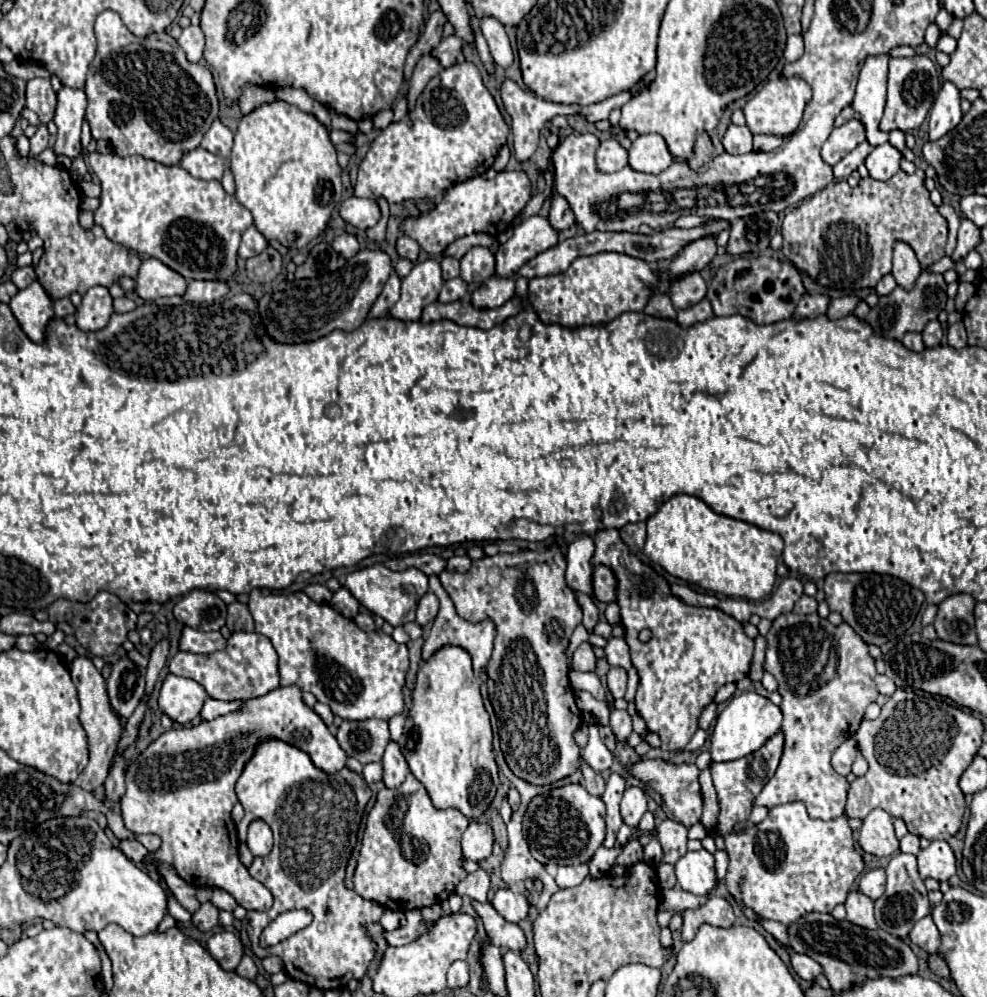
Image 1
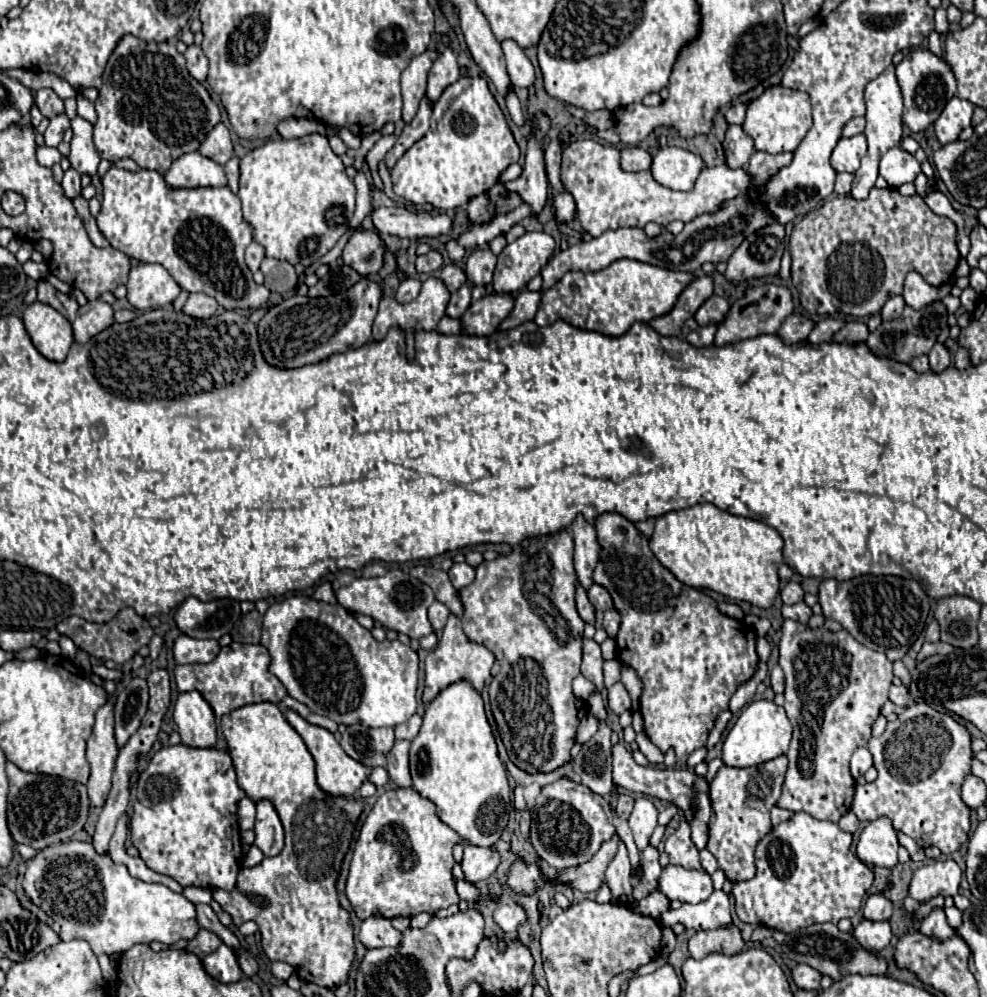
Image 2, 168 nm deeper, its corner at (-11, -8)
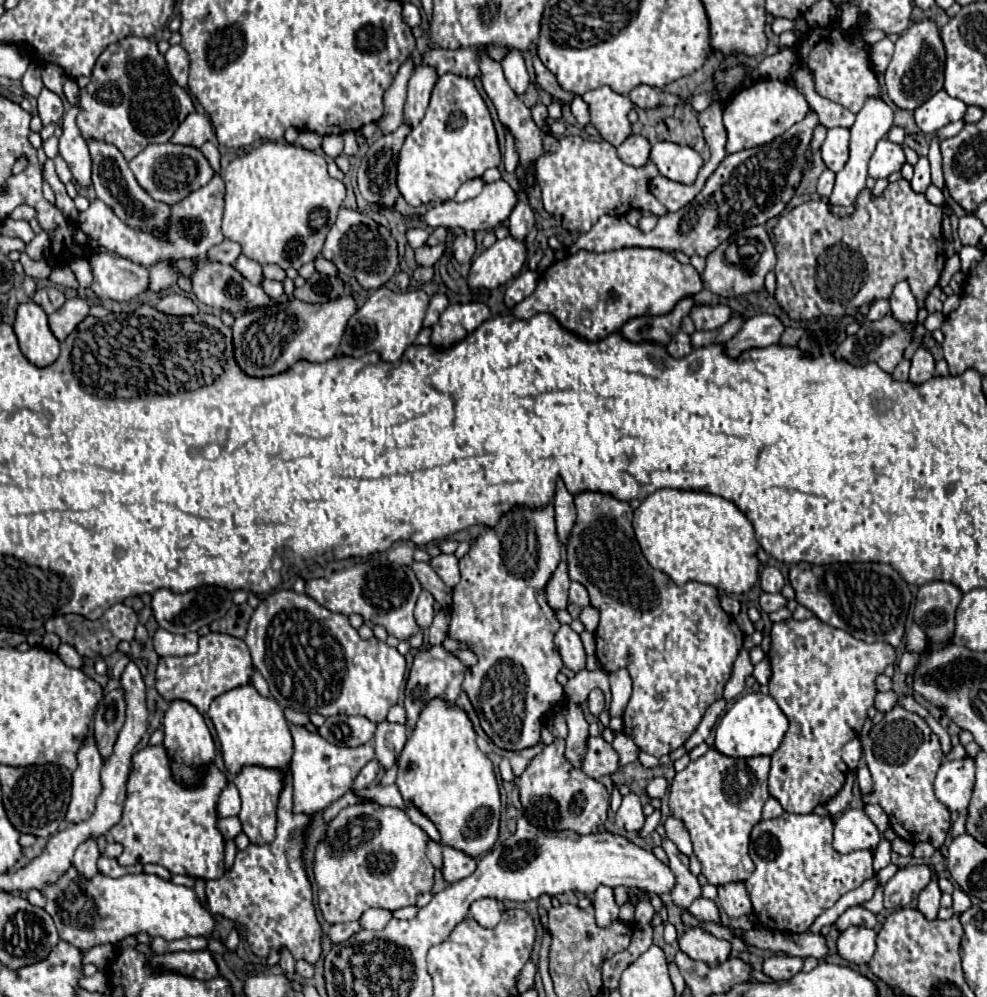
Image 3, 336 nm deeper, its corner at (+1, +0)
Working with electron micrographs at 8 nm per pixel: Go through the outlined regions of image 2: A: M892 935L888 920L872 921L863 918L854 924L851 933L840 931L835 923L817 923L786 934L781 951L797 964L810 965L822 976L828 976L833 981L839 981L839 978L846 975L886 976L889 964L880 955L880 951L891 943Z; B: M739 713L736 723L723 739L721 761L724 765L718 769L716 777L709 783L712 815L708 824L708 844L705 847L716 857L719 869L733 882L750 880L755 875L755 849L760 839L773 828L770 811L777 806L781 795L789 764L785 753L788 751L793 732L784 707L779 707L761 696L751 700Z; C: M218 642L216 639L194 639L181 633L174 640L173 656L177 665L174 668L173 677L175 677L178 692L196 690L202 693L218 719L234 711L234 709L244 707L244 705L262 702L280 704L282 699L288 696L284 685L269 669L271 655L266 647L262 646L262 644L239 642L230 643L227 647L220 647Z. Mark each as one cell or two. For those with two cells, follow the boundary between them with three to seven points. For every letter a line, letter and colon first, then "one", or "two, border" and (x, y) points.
A: two, border (850, 933), (864, 947), (879, 952)
B: two, border (784, 754), (779, 754), (752, 766), (736, 767), (724, 765)
C: two, border (221, 647), (216, 656), (209, 662), (177, 664)

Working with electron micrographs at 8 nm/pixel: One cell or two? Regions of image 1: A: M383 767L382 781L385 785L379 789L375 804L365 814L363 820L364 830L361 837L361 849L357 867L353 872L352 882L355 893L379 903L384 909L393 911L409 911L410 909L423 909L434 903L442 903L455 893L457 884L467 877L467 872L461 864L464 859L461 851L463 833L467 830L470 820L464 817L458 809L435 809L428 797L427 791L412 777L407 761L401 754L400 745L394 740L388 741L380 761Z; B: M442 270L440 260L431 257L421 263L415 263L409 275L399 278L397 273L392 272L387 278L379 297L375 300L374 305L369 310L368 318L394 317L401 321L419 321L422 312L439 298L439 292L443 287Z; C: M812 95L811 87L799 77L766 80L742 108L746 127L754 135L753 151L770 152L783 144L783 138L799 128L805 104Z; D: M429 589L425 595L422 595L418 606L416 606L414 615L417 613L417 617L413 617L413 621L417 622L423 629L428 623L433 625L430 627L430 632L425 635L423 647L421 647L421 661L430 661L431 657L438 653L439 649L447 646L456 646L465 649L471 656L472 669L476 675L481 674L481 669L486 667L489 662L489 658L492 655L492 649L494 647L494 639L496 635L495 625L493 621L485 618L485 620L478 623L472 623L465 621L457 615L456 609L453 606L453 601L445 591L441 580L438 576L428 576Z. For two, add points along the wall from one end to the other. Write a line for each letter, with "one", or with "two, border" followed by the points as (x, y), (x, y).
A: two, border (409, 773), (394, 788), (385, 786)
B: two, border (402, 278), (398, 298), (388, 309), (387, 314), (389, 316)
C: two, border (754, 135), (761, 133), (784, 137)
D: two, border (428, 589), (435, 595), (439, 603), (439, 608), (433, 622)

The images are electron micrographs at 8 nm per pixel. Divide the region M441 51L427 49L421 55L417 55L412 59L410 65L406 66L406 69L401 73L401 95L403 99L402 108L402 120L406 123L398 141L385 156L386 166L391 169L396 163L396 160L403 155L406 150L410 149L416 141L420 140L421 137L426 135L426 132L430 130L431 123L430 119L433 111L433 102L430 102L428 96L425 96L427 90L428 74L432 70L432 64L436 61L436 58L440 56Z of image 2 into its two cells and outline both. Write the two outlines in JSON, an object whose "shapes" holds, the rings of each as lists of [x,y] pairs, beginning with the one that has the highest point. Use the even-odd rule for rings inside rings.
{"shapes":[[[[427,49],[412,59],[410,65],[401,73],[401,95],[403,99],[402,120],[408,124],[416,116],[420,100],[425,97],[428,74],[432,64],[440,56],[441,51]]],[[[428,96],[422,97],[416,116],[413,117],[410,123],[406,124],[400,137],[398,136],[398,141],[396,141],[394,147],[386,153],[384,159],[388,168],[391,169],[391,167],[394,166],[394,163],[396,163],[396,160],[430,130],[430,115],[432,115],[432,111],[433,102],[430,102]]]]}

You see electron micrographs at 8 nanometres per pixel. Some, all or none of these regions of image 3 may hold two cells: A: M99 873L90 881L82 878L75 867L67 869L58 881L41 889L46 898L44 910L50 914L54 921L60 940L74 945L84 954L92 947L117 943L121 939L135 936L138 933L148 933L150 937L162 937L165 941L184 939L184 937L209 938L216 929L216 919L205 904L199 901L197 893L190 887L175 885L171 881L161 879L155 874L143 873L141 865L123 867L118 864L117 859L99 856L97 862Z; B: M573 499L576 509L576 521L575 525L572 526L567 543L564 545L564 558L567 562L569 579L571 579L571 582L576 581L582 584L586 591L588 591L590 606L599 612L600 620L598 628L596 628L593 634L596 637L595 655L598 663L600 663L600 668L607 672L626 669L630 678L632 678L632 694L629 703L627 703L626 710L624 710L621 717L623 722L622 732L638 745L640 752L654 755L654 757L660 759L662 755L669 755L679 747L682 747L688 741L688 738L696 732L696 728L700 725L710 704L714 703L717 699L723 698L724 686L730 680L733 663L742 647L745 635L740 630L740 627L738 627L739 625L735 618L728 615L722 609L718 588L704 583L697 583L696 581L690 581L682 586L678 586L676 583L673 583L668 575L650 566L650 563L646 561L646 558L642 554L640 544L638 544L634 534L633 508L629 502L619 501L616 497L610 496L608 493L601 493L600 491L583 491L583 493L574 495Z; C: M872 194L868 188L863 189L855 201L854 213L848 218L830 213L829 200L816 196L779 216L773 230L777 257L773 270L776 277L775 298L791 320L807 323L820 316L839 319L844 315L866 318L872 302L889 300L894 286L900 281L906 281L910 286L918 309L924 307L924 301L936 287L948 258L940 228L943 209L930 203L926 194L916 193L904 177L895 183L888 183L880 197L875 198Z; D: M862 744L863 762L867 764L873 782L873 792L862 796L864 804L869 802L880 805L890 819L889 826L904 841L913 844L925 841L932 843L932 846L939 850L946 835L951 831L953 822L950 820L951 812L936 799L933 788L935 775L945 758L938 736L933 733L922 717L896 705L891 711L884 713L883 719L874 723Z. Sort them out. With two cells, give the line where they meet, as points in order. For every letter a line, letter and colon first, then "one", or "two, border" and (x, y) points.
A: two, border (99, 871), (101, 874), (112, 877), (121, 876), (126, 873), (142, 873)
B: one
C: one
D: one

